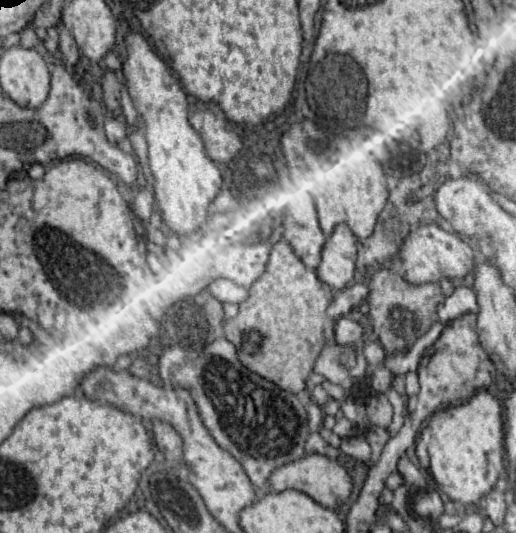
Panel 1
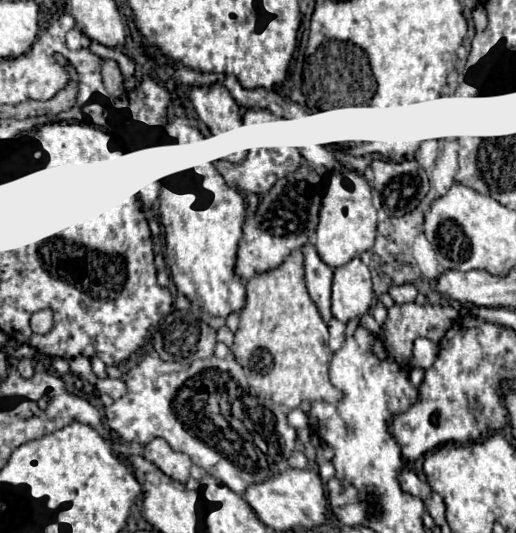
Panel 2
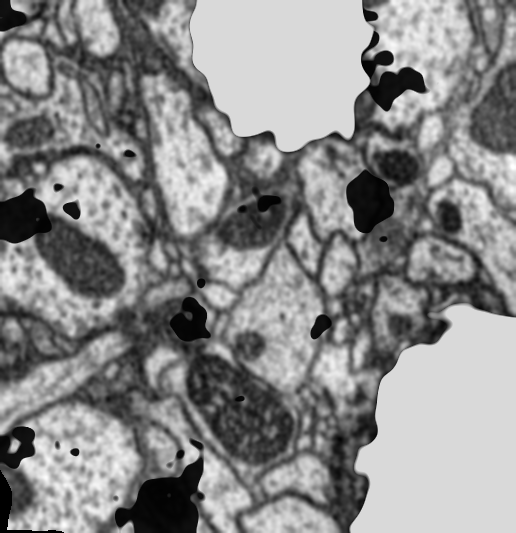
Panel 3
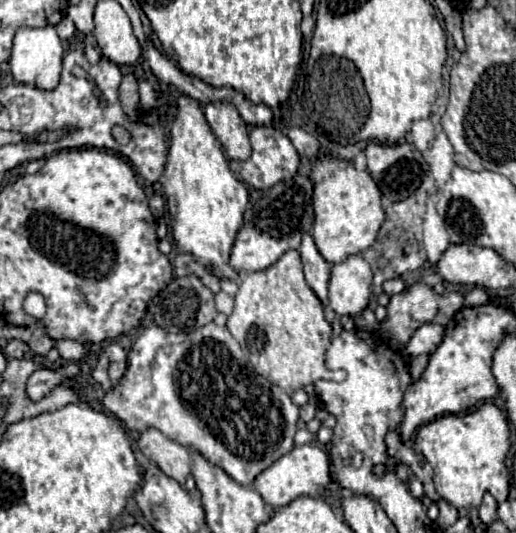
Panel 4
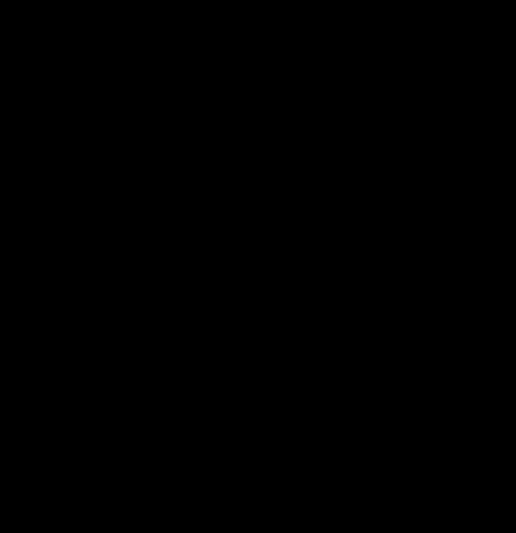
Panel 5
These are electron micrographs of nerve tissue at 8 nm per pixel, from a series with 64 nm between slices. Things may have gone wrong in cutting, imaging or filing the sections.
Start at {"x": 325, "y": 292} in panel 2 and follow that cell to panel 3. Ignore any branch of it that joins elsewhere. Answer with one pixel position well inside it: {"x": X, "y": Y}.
{"x": 309, "y": 249}

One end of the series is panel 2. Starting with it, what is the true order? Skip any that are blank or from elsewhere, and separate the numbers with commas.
2, 4, 3, 1

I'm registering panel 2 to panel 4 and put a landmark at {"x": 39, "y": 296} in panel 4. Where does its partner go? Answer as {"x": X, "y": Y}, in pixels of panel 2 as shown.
{"x": 48, "y": 315}

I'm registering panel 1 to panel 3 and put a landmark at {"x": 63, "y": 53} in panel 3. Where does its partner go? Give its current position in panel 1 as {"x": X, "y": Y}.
{"x": 58, "y": 57}

